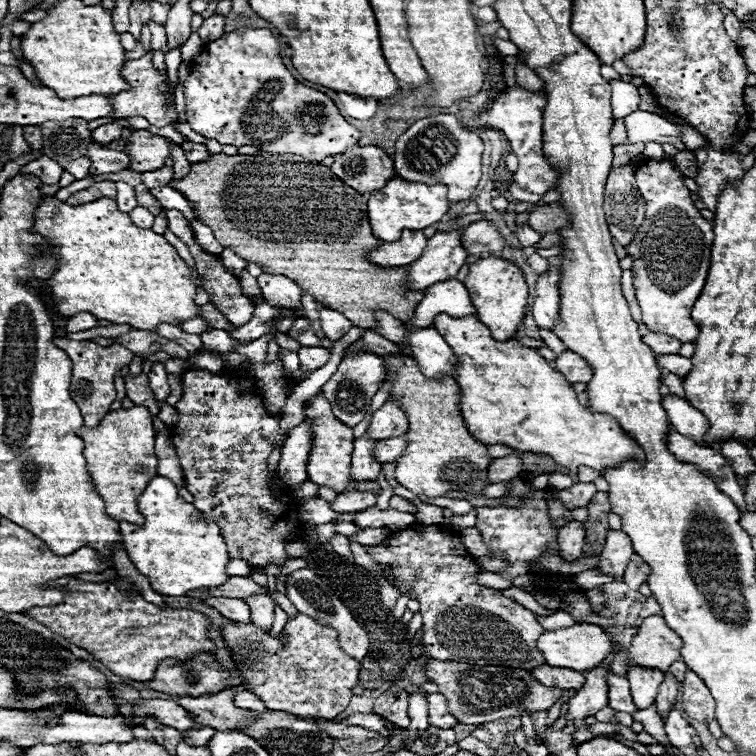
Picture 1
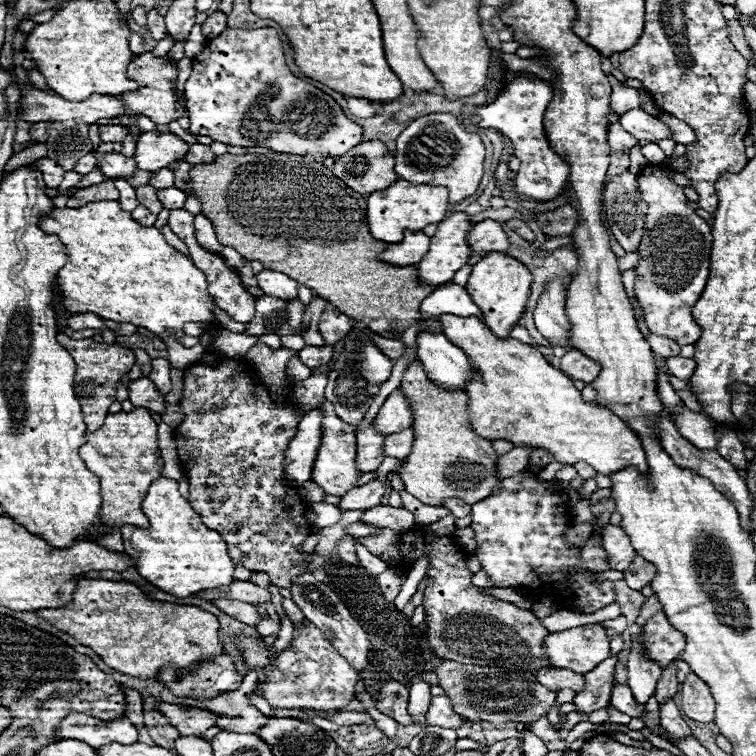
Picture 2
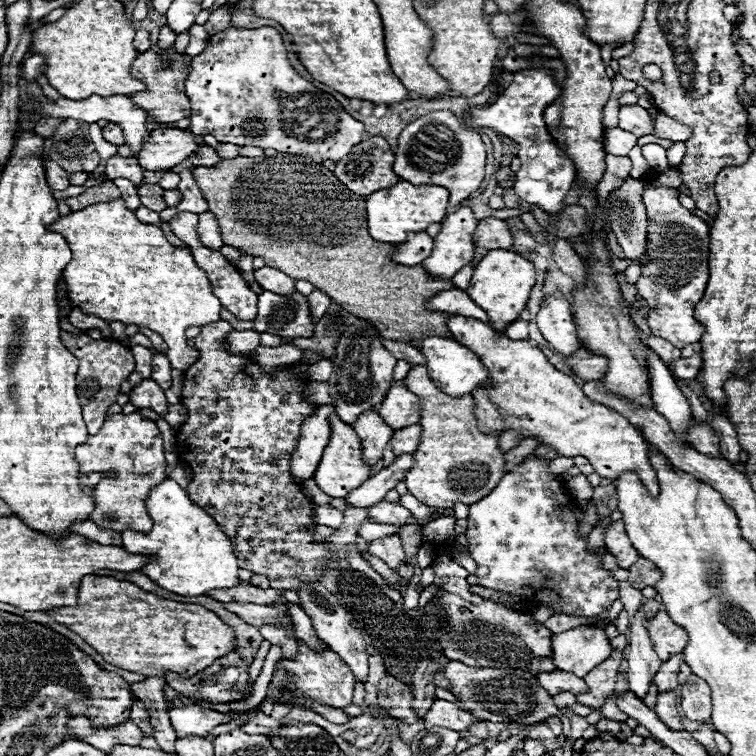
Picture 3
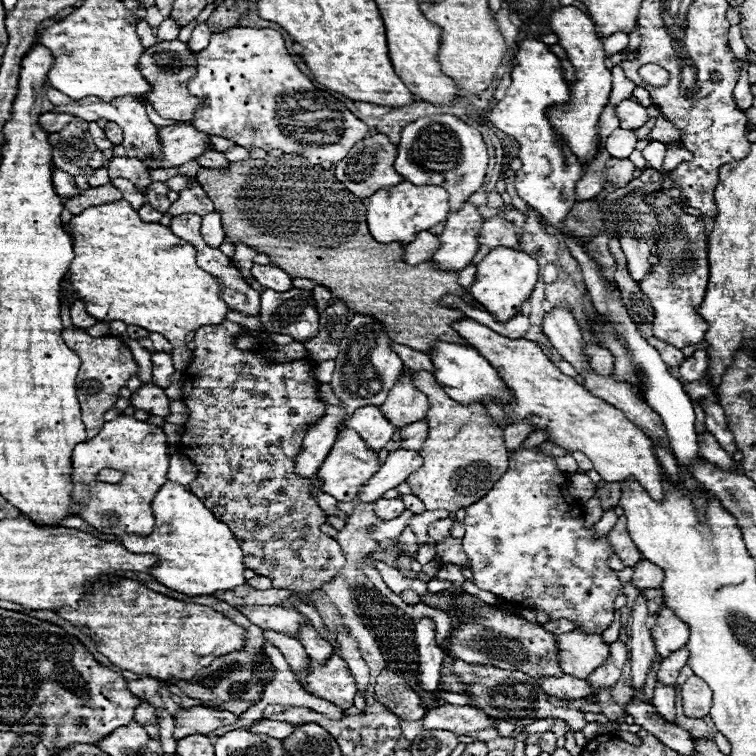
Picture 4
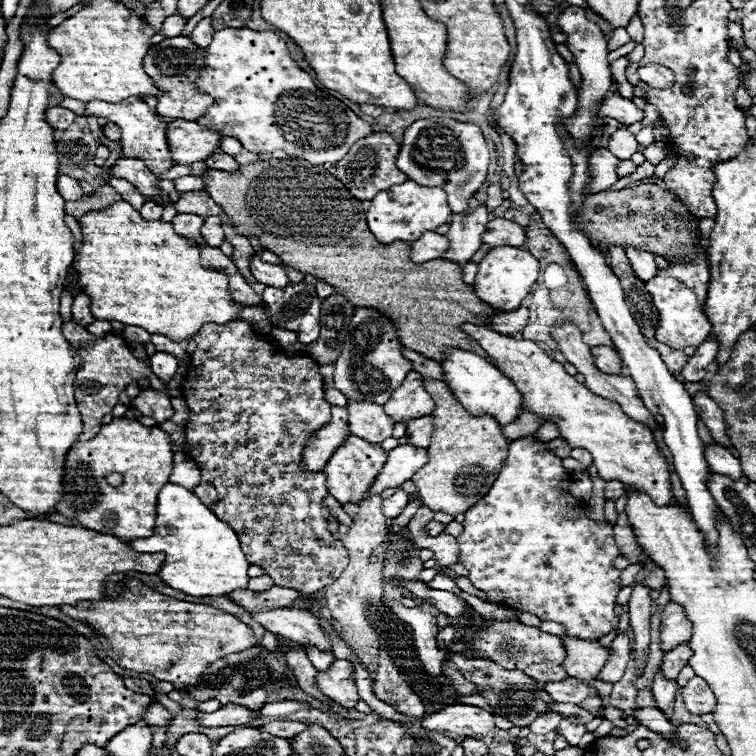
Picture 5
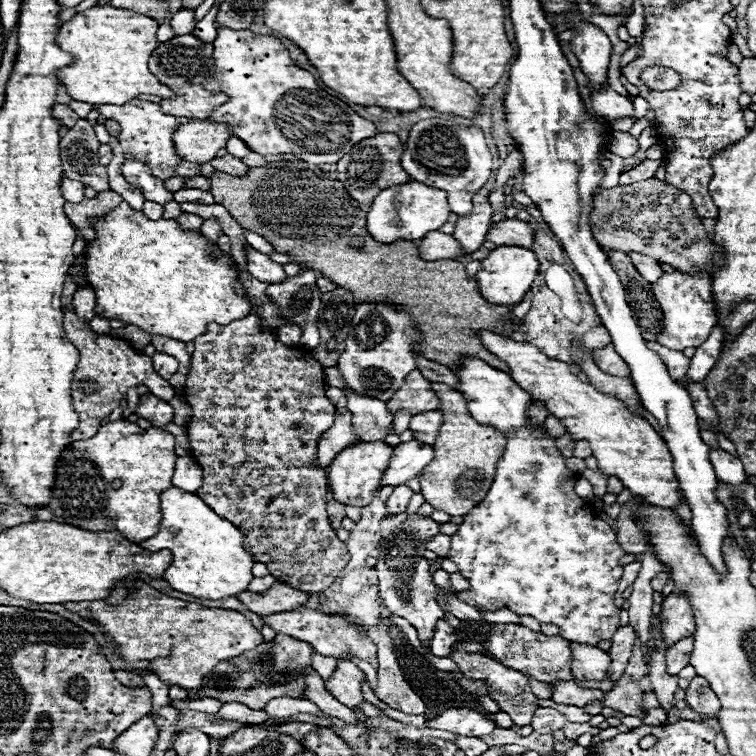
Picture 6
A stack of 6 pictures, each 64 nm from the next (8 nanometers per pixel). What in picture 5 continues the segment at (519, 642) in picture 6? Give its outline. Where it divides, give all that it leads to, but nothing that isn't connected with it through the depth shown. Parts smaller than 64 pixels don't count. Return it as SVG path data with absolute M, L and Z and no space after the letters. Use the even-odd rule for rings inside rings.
M490 620L490 622L486 622L484 630L464 634L462 640L472 644L472 652L466 652L464 656L478 656L478 658L498 662L502 668L508 668L508 670L522 670L526 676L534 678L540 684L568 678L568 674L564 672L566 652L564 652L562 638L546 634L540 628L524 626L514 620L508 620L508 622Z

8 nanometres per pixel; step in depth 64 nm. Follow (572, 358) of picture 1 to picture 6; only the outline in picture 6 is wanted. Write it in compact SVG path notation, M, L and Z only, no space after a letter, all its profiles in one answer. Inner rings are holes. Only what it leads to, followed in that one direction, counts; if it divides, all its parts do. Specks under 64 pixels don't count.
M608 344L606 348L594 350L592 356L594 356L596 366L598 366L602 372L612 374L612 376L620 376L620 378L628 378L628 376L630 376L628 364L624 364L624 360L616 354L616 350L614 350L612 344Z

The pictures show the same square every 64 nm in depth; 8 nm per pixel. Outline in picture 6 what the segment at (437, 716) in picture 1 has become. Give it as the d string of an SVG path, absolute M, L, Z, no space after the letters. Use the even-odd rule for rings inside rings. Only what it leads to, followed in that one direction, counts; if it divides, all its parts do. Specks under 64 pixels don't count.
M448 708L440 716L428 720L428 728L448 730L460 736L488 736L494 730L494 722L484 714L470 708Z

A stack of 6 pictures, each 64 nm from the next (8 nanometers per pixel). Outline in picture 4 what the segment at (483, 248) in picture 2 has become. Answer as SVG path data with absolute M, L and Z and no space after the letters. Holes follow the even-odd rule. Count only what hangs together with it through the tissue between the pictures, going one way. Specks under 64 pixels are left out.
M494 216L484 222L480 236L478 236L478 242L488 248L496 248L496 246L516 248L520 240L518 240L518 230L512 222L504 220L502 216Z

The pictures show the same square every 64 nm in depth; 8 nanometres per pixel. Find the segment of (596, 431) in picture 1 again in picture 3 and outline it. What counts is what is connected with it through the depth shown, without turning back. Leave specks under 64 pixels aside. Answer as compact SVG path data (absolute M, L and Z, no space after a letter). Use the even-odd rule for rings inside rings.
M450 316L452 338L470 348L490 370L488 388L474 392L476 418L482 432L518 430L522 438L536 436L542 444L558 450L560 456L584 456L602 478L616 480L624 472L636 472L652 496L660 494L656 470L650 464L650 444L616 410L592 402L572 376L556 370L544 352L528 340L510 340L474 318Z

